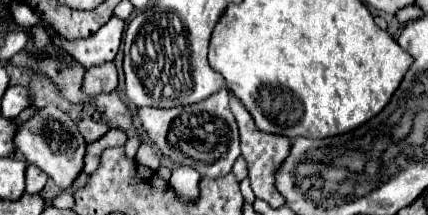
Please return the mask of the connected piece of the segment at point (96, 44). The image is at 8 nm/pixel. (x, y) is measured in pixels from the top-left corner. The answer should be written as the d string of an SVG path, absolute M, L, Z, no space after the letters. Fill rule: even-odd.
M113 16L103 28L97 30L95 36L85 38L85 40L67 42L59 38L53 30L49 30L49 34L61 50L71 54L85 68L91 68L91 66L101 66L105 62L111 62L115 58L119 44L121 44L123 28L125 28L125 20Z

